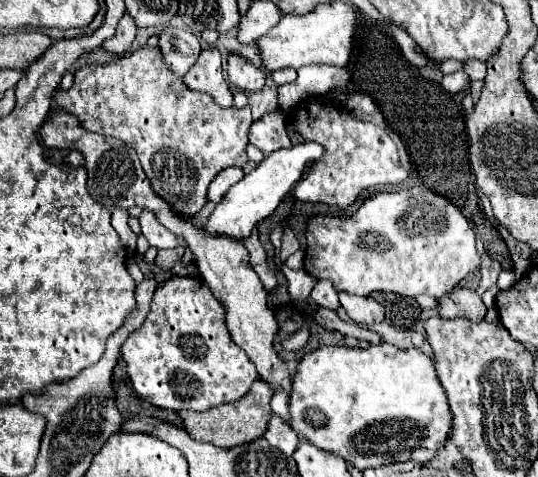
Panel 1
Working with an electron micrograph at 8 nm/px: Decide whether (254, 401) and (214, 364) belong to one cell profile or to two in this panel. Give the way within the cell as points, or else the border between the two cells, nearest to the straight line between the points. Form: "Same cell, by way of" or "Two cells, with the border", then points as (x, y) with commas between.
Two cells, with the border (183, 410), (206, 412), (210, 409), (218, 408), (220, 405), (239, 401), (242, 397), (246, 396), (246, 393), (250, 392), (254, 381), (259, 379)

